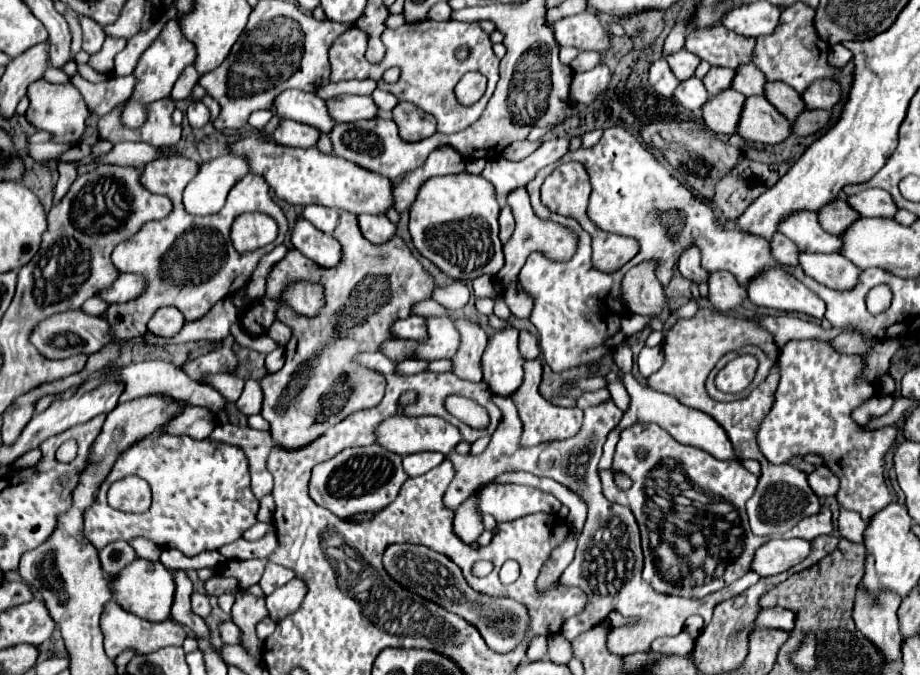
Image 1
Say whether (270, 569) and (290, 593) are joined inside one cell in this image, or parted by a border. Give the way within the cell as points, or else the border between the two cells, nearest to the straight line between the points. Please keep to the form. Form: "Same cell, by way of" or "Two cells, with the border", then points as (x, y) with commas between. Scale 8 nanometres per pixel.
Two cells, with the border (266, 596), (272, 594), (277, 588), (280, 588), (281, 586), (288, 584), (291, 580), (294, 580), (296, 577)

